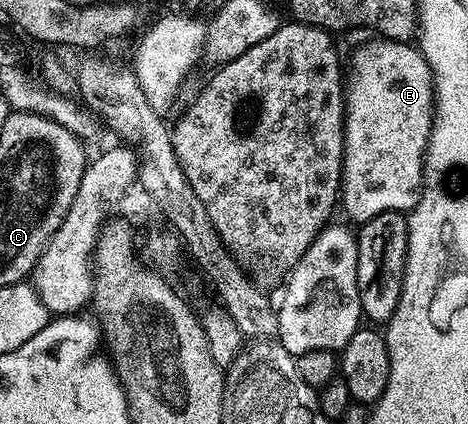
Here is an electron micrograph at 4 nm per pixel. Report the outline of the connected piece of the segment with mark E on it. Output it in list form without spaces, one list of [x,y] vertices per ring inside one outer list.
[[[375,36],[371,42],[356,47],[350,54],[350,71],[348,68],[344,74],[344,105],[346,107],[346,118],[342,122],[344,148],[342,149],[340,210],[343,210],[351,218],[349,221],[354,224],[372,220],[372,216],[378,216],[380,212],[388,212],[389,210],[408,212],[412,210],[418,202],[418,195],[422,189],[422,158],[426,155],[430,126],[434,123],[434,77],[430,75],[430,69],[421,50],[418,49],[417,45],[410,42],[397,42],[394,38],[383,38],[381,36]]]

